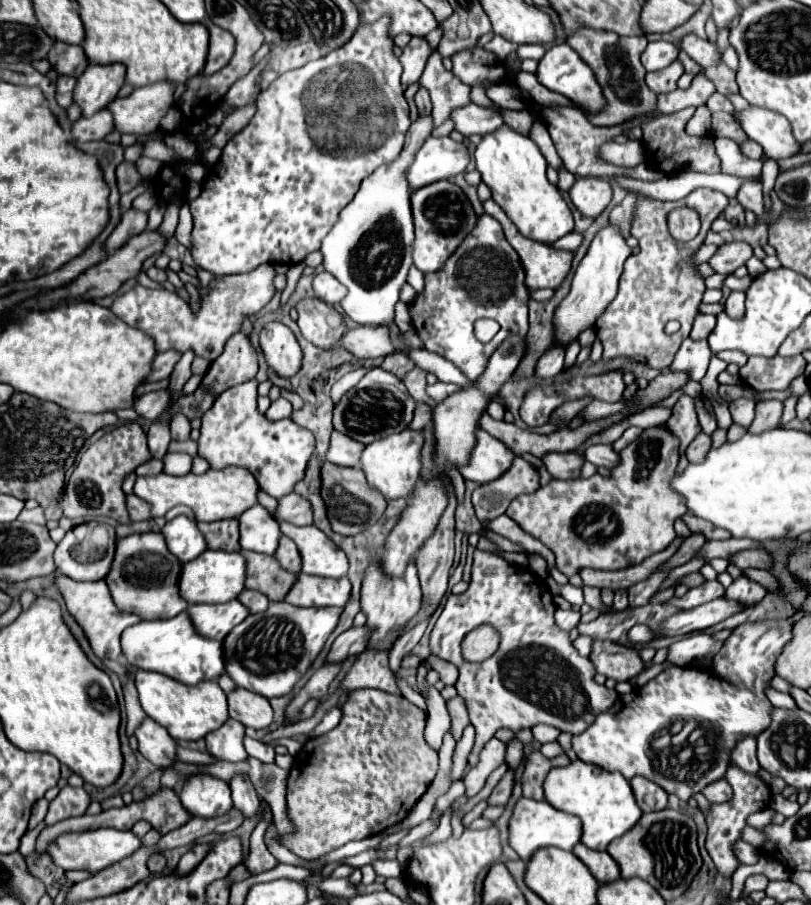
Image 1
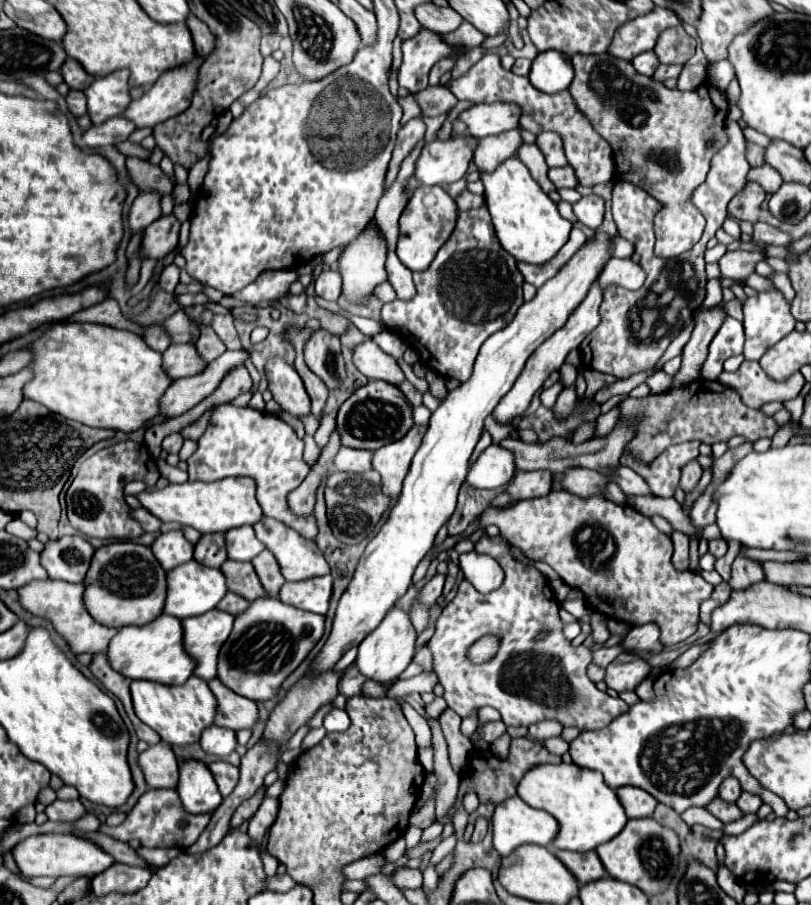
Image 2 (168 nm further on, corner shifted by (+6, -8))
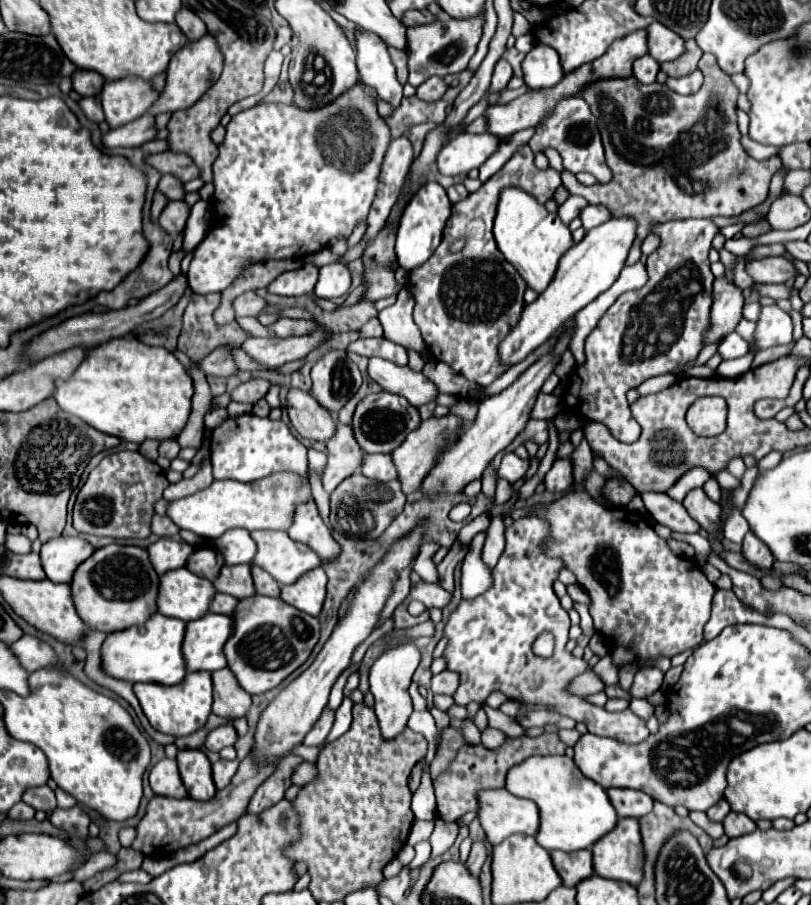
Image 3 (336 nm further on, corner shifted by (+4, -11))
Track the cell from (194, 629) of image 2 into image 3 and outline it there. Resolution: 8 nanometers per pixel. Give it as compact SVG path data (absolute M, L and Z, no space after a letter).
M206 613L202 619L186 623L186 639L182 643L182 655L186 659L186 671L216 671L226 667L226 657L224 657L224 643L228 641L232 633L232 619L228 615L216 615L216 613Z

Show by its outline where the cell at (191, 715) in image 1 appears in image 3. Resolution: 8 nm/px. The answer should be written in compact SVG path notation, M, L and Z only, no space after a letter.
M206 671L188 673L182 683L172 685L172 687L164 687L156 683L138 683L134 685L134 693L150 725L162 733L170 733L176 737L190 735L202 729L212 711L212 679L210 679L210 673Z

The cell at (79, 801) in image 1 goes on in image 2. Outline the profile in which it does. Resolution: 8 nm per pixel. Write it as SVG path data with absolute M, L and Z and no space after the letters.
M54 800L52 804L46 806L48 820L74 822L84 814L86 814L86 808L80 804L80 800Z

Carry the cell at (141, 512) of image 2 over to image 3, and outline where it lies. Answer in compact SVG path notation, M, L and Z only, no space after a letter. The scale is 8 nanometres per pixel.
M154 515L154 519L152 519L152 533L156 537L174 537L174 535L178 535L178 531L180 531L180 527L170 517Z

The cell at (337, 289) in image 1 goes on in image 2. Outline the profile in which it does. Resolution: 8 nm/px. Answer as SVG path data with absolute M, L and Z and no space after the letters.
M324 270L318 278L316 278L316 294L324 300L336 302L340 298L340 290L342 290L342 280L340 274L334 270Z

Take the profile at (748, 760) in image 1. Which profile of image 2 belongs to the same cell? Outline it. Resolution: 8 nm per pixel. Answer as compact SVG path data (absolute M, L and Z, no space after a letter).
M728 776L728 778L720 784L720 792L718 792L718 796L720 796L722 800L726 800L726 802L736 802L738 796L740 796L740 792L742 792L740 782L736 782L734 776Z

